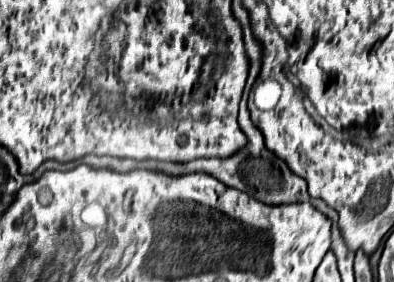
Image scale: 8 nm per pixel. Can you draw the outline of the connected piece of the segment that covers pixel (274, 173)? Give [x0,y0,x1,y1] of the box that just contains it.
[41,104,341,238]

